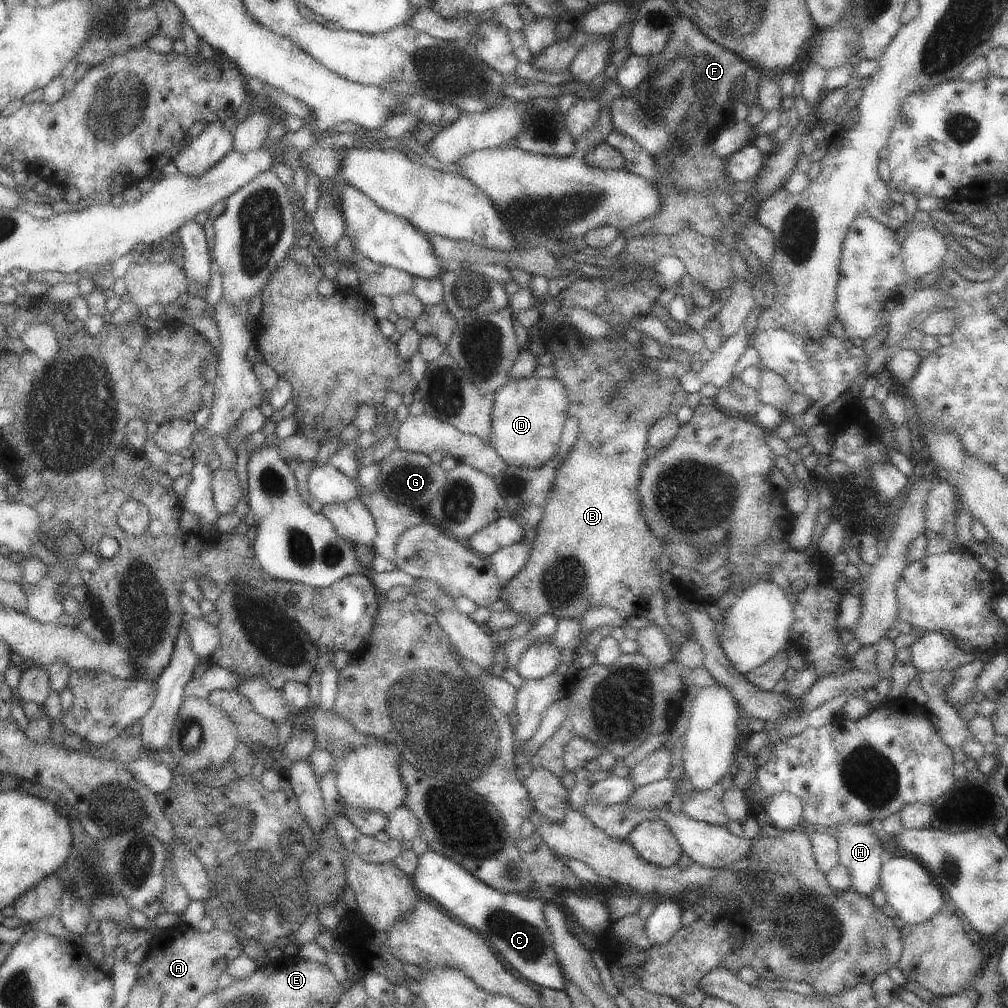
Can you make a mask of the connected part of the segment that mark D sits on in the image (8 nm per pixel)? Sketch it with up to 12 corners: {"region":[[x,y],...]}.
{"region":[[560,380],[494,393],[488,446],[506,468],[554,459],[568,418]]}

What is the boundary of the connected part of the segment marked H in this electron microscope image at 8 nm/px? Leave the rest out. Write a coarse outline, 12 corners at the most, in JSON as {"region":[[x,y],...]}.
{"region":[[844,824],[835,836],[851,888],[871,898],[880,884],[879,833]]}

